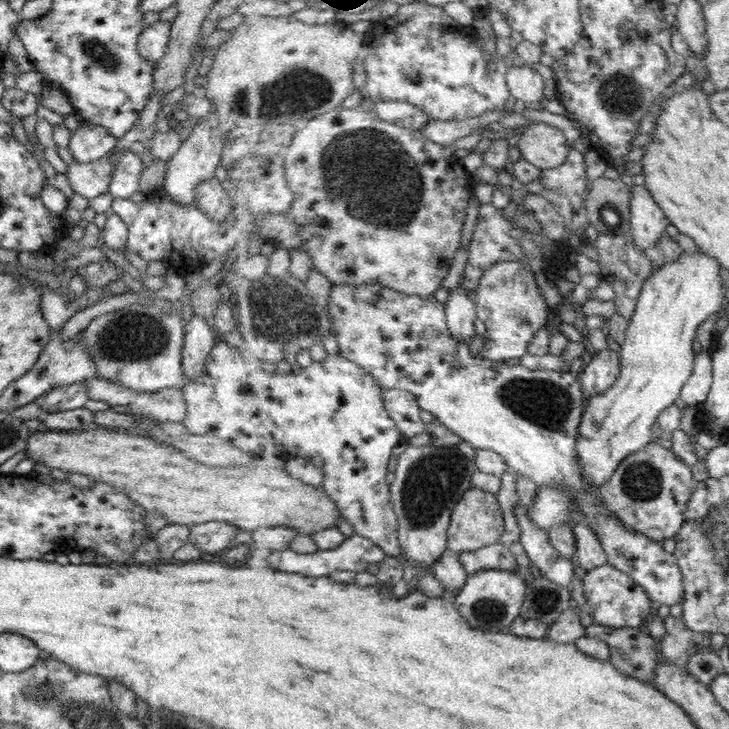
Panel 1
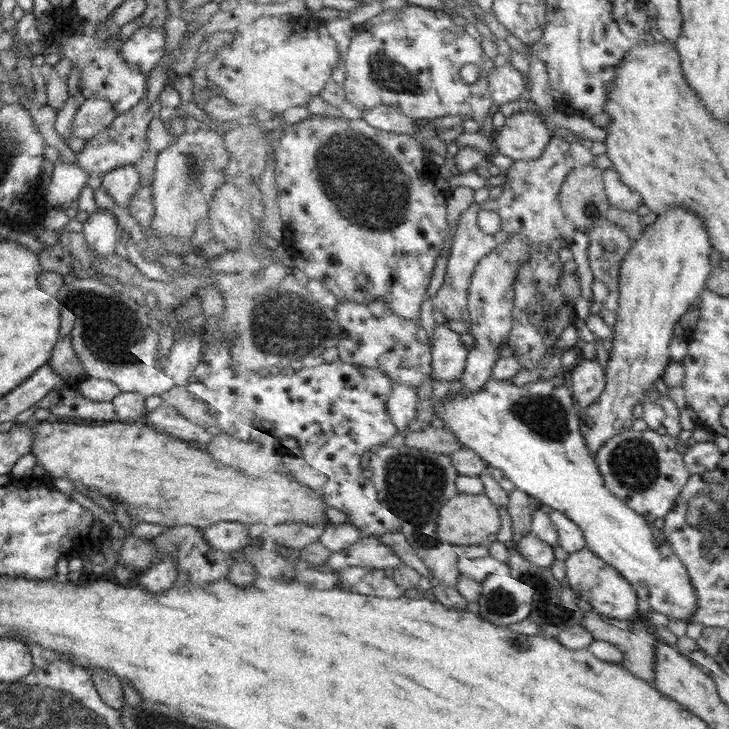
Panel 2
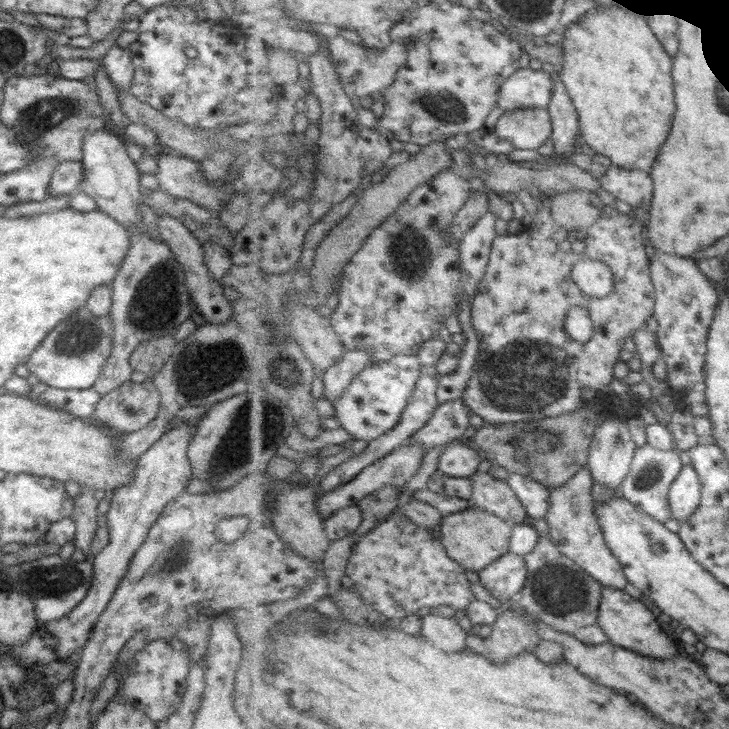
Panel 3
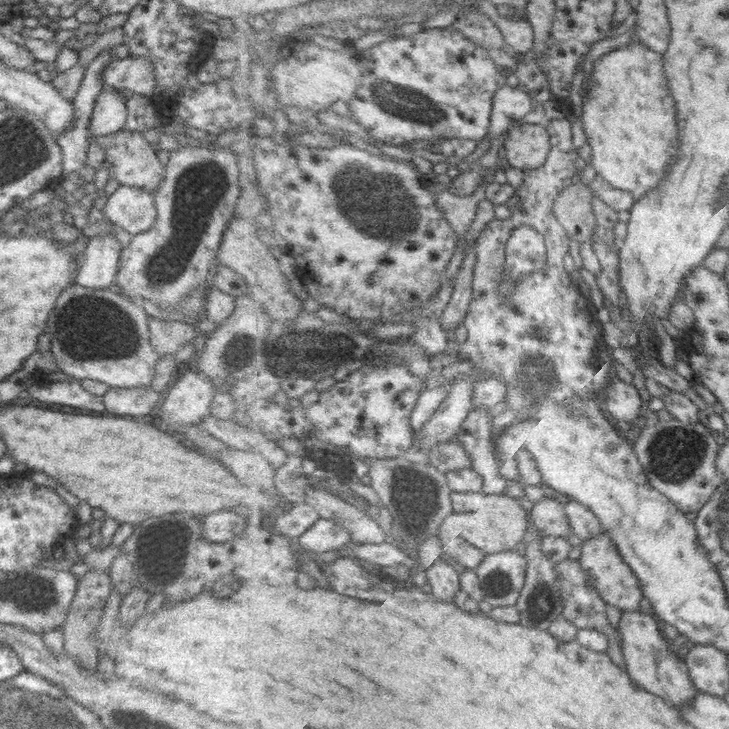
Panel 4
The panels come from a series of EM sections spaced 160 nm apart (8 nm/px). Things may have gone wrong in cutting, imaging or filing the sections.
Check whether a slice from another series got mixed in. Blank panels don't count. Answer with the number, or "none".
none

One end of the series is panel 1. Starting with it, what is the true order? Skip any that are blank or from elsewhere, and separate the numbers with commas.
1, 2, 4, 3

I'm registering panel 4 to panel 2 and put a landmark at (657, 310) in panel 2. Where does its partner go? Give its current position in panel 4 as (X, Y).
(664, 297)

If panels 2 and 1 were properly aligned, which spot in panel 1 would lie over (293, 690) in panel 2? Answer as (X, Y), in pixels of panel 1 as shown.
(270, 678)

